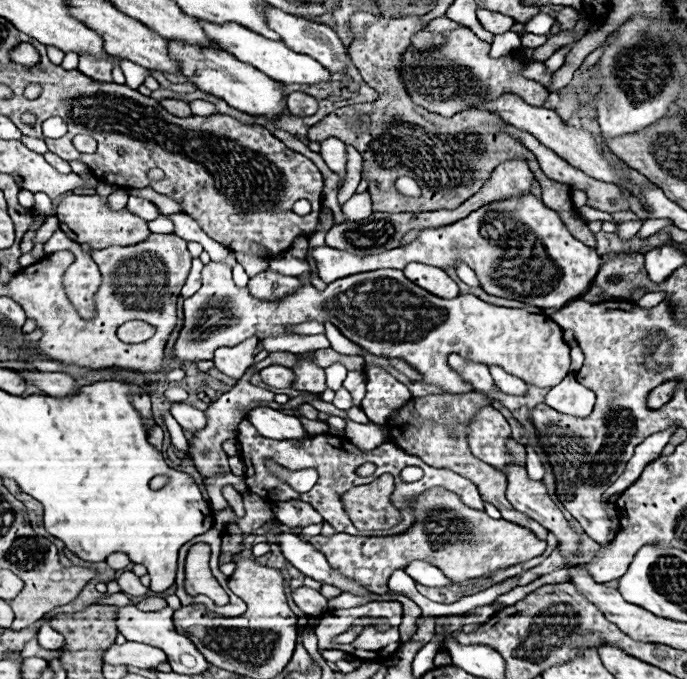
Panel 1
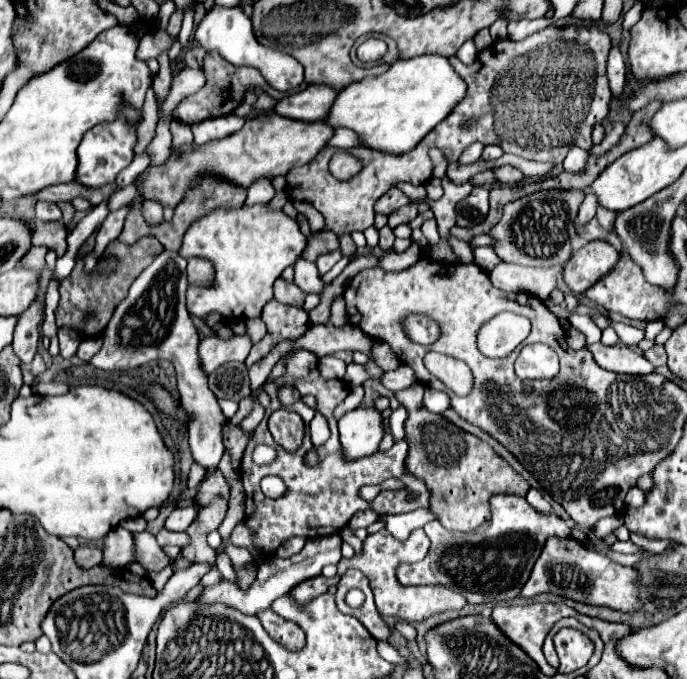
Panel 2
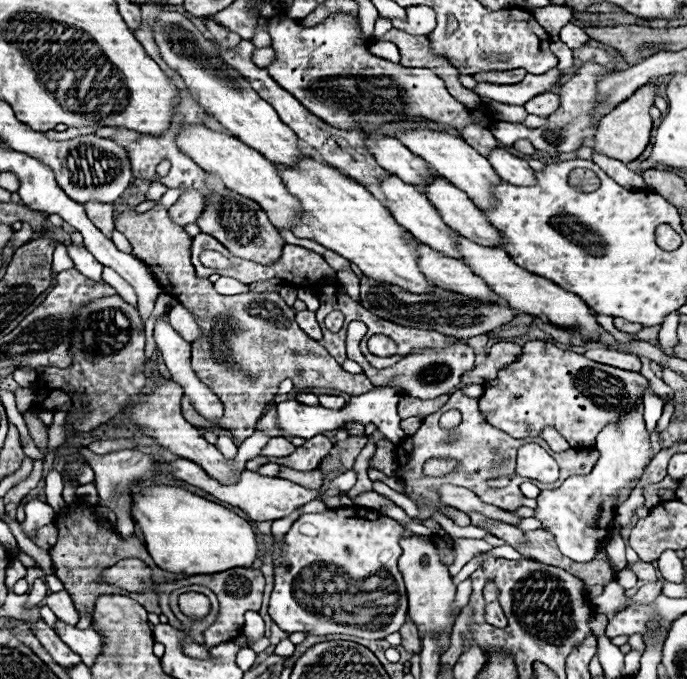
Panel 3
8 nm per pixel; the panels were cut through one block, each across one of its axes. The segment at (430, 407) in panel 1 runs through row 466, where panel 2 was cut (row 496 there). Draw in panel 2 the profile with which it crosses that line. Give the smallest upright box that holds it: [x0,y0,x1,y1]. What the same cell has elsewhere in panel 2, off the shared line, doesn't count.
[396,384,530,532]

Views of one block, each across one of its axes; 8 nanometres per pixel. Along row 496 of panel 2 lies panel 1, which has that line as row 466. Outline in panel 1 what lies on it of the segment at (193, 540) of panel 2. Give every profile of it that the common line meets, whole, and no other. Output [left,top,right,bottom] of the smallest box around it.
[188,378,267,474]

